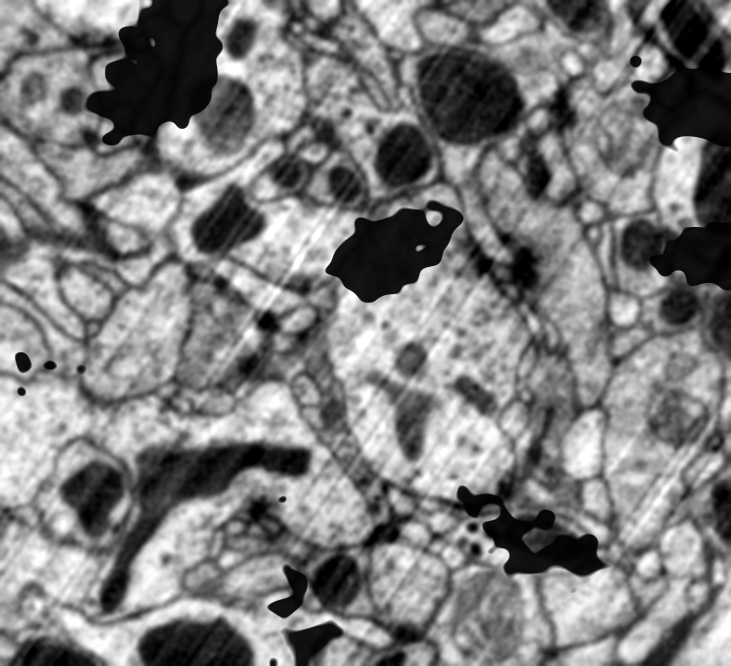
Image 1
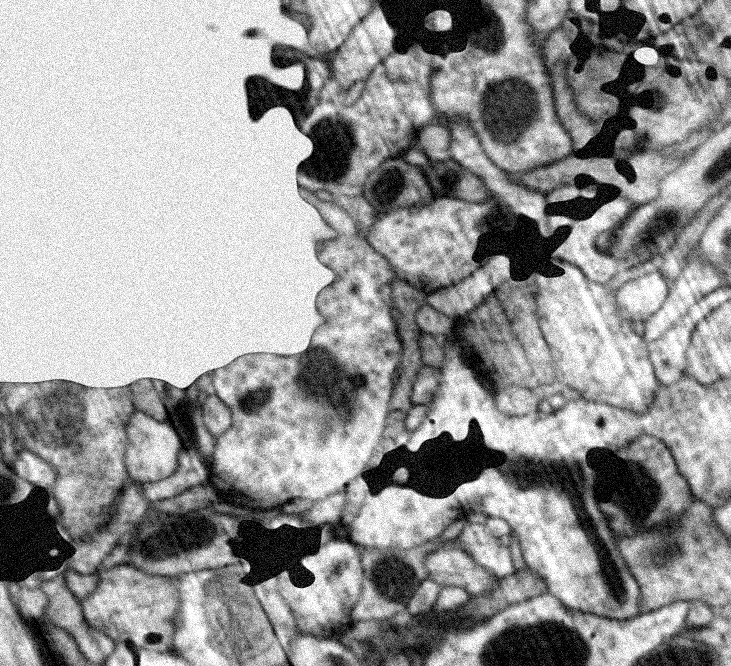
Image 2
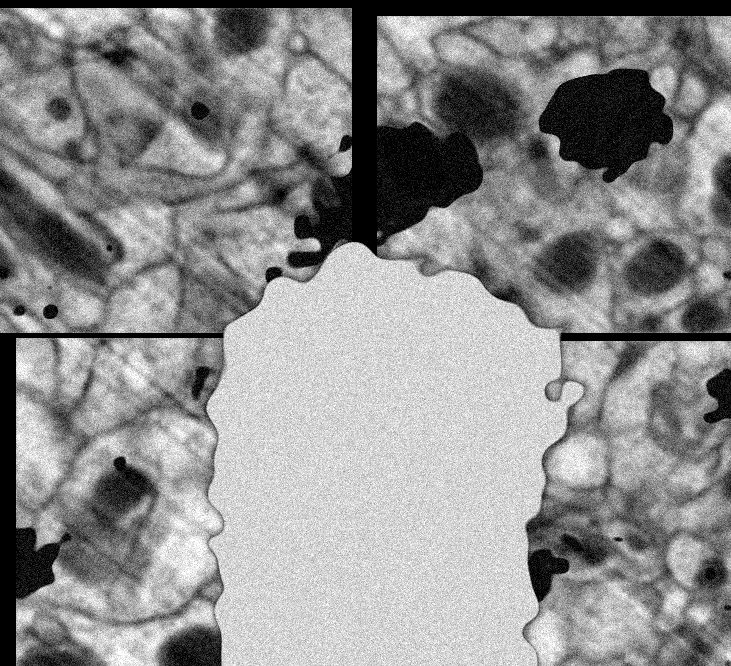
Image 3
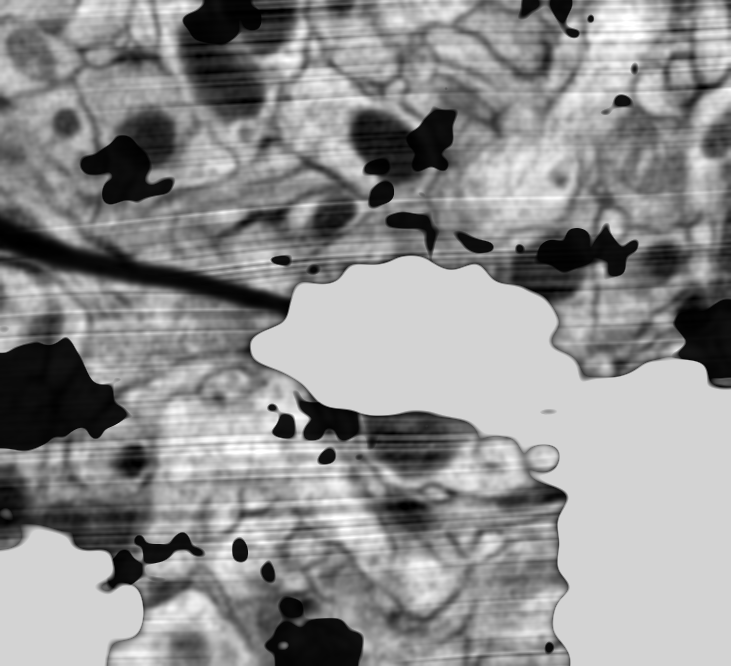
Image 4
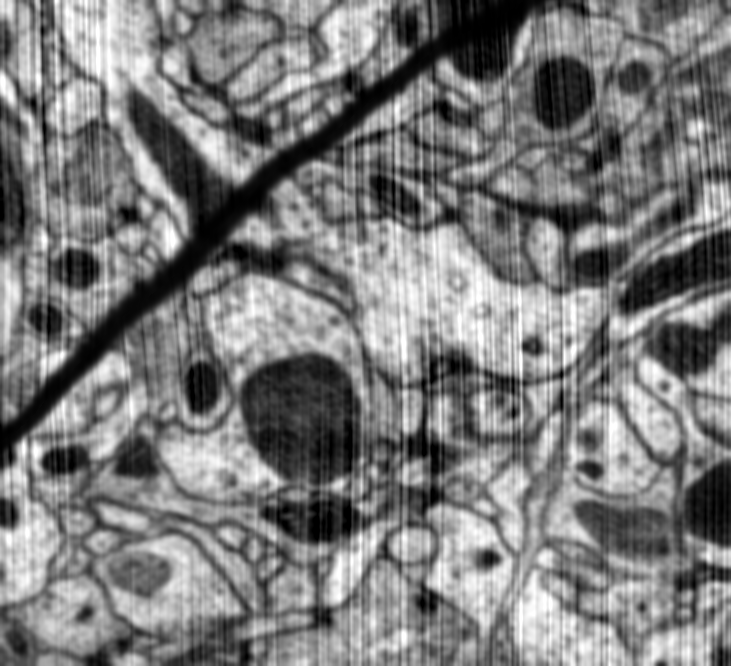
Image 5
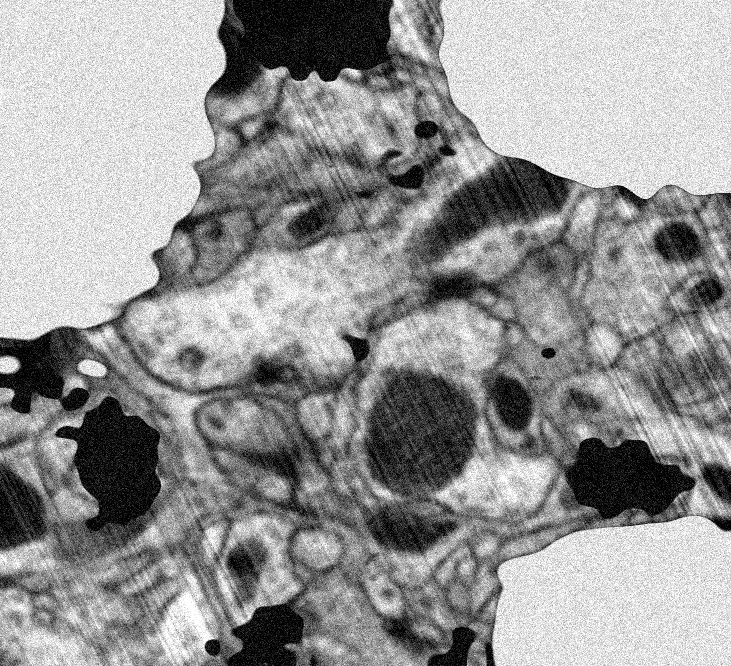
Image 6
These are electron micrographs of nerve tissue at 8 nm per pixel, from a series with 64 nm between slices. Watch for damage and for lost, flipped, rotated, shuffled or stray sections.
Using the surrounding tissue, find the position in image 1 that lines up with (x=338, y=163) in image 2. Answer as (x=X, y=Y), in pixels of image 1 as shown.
(x=392, y=163)

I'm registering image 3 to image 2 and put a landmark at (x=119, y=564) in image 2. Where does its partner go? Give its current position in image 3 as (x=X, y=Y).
(x=616, y=572)

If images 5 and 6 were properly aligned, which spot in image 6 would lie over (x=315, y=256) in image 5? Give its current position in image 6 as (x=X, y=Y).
(x=398, y=277)

